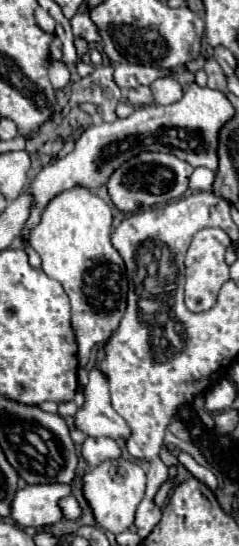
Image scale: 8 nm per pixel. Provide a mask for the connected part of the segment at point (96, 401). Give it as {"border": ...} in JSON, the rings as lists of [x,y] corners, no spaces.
{"border":[[[89,370],[89,384],[85,388],[85,404],[75,414],[77,428],[89,436],[109,436],[123,438],[131,436],[129,424],[113,410],[109,402],[107,378],[97,370]]]}

